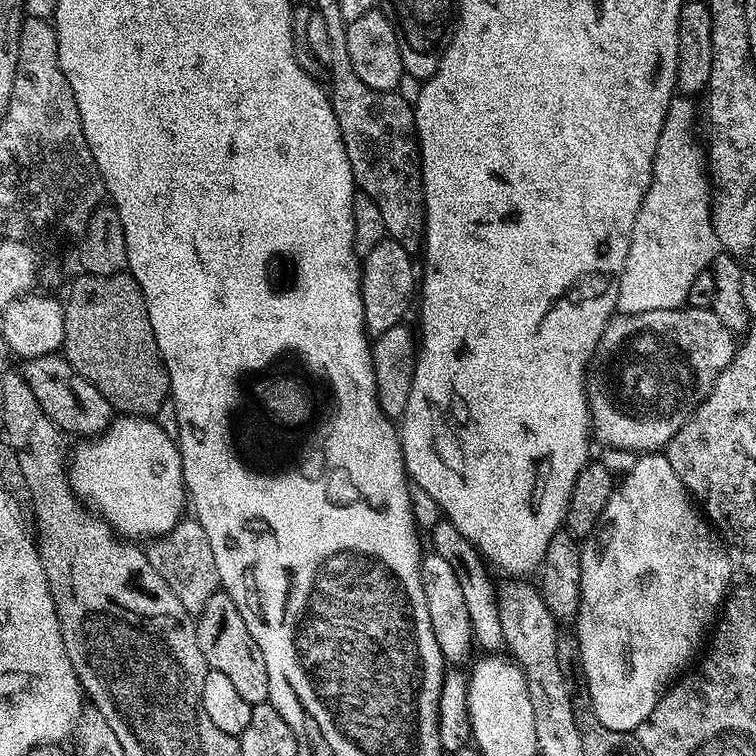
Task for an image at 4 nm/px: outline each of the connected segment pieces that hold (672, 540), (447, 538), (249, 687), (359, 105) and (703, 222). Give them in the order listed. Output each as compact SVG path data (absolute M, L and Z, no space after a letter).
M641 455L635 466L629 472L623 473L621 480L624 481L621 484L619 481L613 487L610 502L606 502L603 520L600 521L587 543L583 545L580 553L582 558L582 598L580 599L580 613L576 615L574 635L580 641L582 677L584 676L585 682L588 683L588 696L592 699L590 711L596 715L598 722L602 722L602 726L610 726L610 730L635 733L636 727L647 718L650 710L654 710L662 693L669 687L670 681L679 677L693 663L692 655L696 651L698 651L697 653L701 651L700 639L703 638L704 631L708 627L708 631L713 627L730 591L732 563L728 557L728 550L724 547L724 541L714 531L713 525L706 519L703 511L694 506L694 501L688 494L688 488L680 481L678 474L674 474L674 466L670 466L667 455Z
M440 519L430 530L432 536L433 551L450 563L454 567L454 572L461 583L462 594L465 595L466 608L470 610L470 620L472 626L473 641L481 651L488 654L496 654L505 649L504 635L502 634L502 624L500 607L496 586L493 586L489 569L481 553L462 534L458 533L458 528L449 520Z
M223 590L216 591L206 602L205 608L195 617L195 621L198 646L202 650L202 658L206 658L209 669L225 676L245 702L269 703L270 678L266 674L266 661L262 658L262 650L258 650L258 642L254 642L250 635L242 614L238 614L234 598L230 598Z
M334 48L326 61L326 68L332 75L330 99L334 118L338 118L338 130L346 146L346 158L350 158L350 170L357 189L363 195L369 196L374 206L378 206L378 211L382 213L382 222L386 222L387 239L398 242L398 246L402 246L408 252L419 253L424 246L424 187L413 105L396 90L379 92L366 86L366 82L362 82L362 78L354 74L354 66L350 66L349 54L346 51Z
M677 94L672 97L666 110L662 134L654 150L650 186L642 198L642 206L636 215L630 238L630 250L626 254L626 262L618 282L616 310L625 316L642 314L646 310L674 310L685 307L688 303L690 286L694 286L694 278L709 271L712 261L718 255L718 241L712 225L714 188L713 185L712 188L708 185L710 165L706 159L705 145L698 139L698 108L697 105L696 108L692 105L692 100L691 95Z

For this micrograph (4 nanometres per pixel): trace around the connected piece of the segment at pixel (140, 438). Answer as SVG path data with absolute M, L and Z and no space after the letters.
M120 414L99 436L71 449L68 480L84 501L128 542L148 542L166 535L186 512L184 467L179 443L155 419Z

